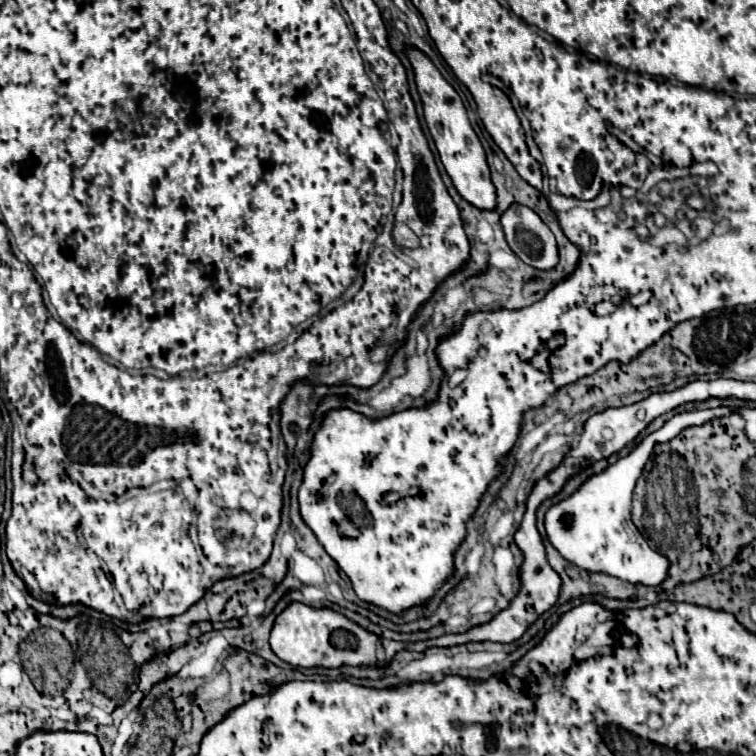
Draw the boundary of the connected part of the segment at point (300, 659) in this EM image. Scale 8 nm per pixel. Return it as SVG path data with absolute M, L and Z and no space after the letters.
M291 603L277 619L271 631L273 653L293 667L377 667L377 635L361 629L347 617L331 609L311 609L303 603Z

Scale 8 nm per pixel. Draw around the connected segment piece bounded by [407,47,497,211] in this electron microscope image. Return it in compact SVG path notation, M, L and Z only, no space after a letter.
M407 47L407 55L415 69L415 83L417 83L421 101L423 101L423 113L425 113L427 127L431 131L431 137L435 141L435 147L439 151L439 157L441 157L441 163L447 171L447 175L451 177L455 189L467 203L471 203L473 207L477 207L481 211L495 211L497 193L495 193L495 185L491 181L491 173L489 173L489 167L485 161L485 151L469 123L469 117L467 117L461 97L443 79L443 75L437 71L437 67L431 63L431 59L427 55L423 55L421 51L411 49L411 47Z

